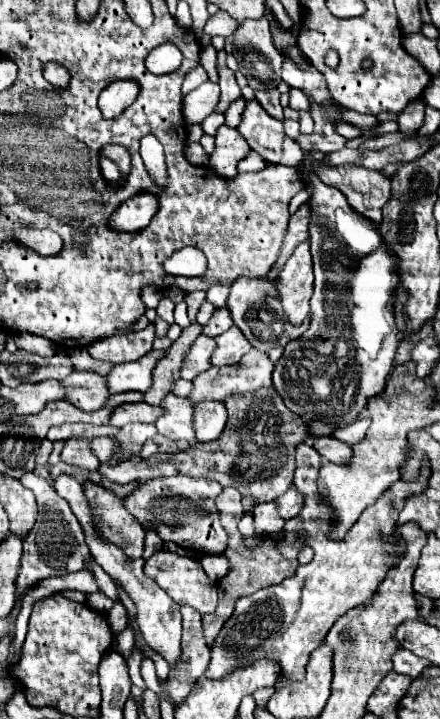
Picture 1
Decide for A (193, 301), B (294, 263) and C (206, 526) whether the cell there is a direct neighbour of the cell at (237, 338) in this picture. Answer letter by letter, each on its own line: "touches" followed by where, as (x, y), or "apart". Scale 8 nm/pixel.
A: apart
B: apart
C: apart

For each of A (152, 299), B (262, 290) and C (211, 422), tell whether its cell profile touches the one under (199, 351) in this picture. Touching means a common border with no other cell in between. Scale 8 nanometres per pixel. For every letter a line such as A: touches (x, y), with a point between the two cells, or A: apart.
A: apart
B: apart
C: apart

